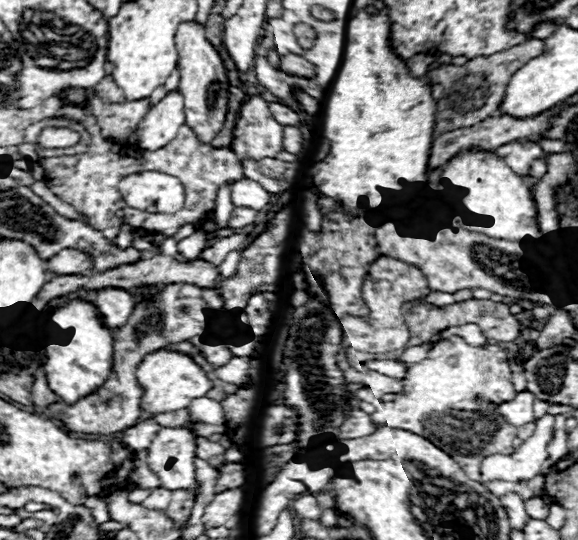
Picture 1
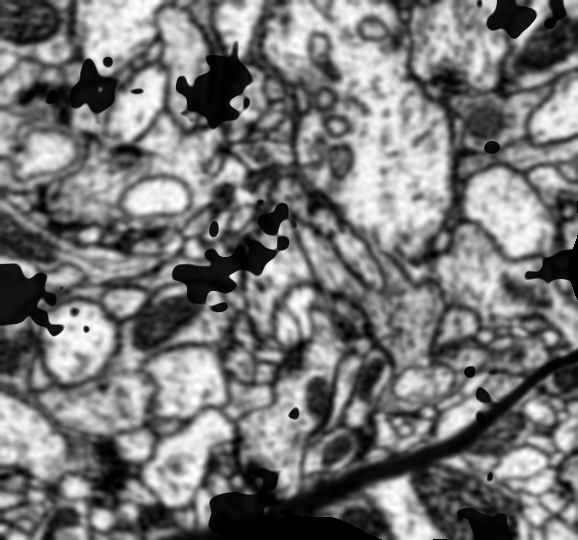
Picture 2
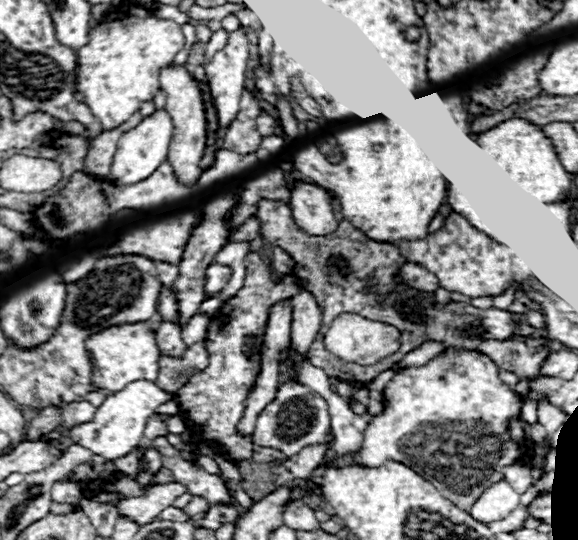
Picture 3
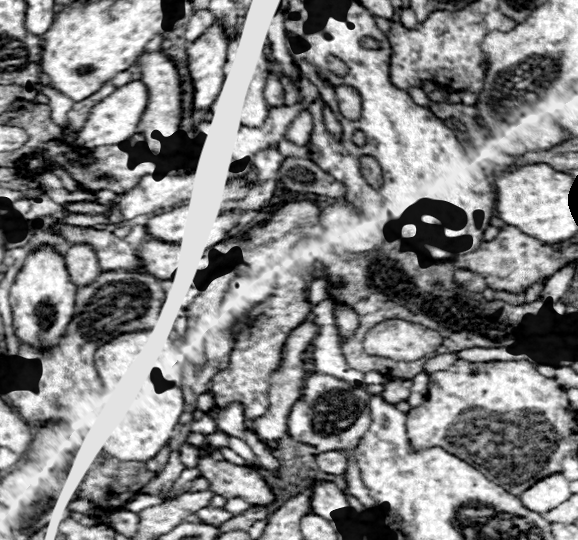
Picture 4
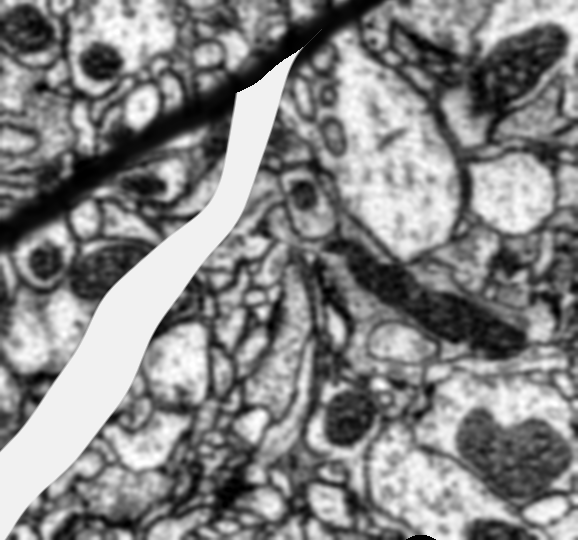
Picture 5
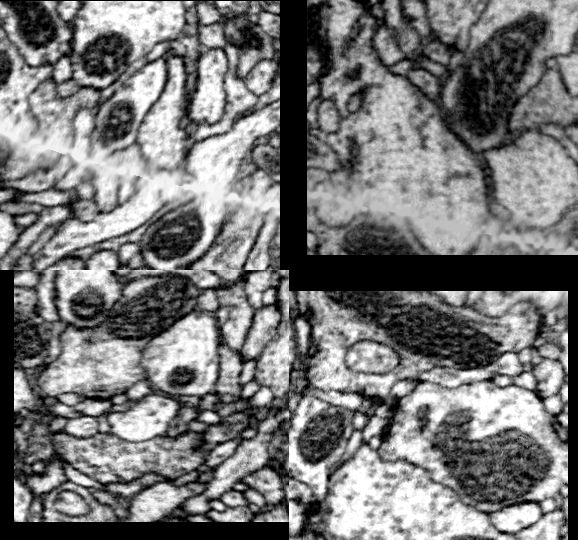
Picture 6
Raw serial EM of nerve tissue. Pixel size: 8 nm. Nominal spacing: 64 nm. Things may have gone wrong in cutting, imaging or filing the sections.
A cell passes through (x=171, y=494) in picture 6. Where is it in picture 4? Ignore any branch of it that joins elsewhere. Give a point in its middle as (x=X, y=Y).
(x=161, y=518)

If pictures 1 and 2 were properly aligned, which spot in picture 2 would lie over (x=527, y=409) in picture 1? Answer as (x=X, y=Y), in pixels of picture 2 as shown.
(x=542, y=409)

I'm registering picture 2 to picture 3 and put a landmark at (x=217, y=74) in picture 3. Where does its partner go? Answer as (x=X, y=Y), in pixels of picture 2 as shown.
(x=222, y=26)

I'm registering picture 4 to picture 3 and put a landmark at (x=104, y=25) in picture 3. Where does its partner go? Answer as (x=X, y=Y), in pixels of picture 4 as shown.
(x=73, y=9)

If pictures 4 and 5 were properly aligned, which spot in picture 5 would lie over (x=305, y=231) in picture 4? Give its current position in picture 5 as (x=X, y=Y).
(x=272, y=198)

